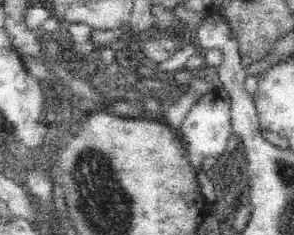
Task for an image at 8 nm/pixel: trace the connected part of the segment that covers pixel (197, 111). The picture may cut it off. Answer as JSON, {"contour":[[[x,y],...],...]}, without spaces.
{"contour":[[[214,87],[209,92],[203,94],[196,103],[192,105],[190,111],[182,120],[179,129],[184,139],[187,140],[187,156],[189,157],[192,167],[198,174],[198,182],[202,186],[202,194],[205,196],[207,202],[212,204],[215,202],[217,196],[207,172],[201,167],[201,163],[205,157],[218,158],[228,151],[226,143],[228,143],[228,137],[230,137],[230,133],[232,133],[231,107],[228,92],[224,87]]]}

